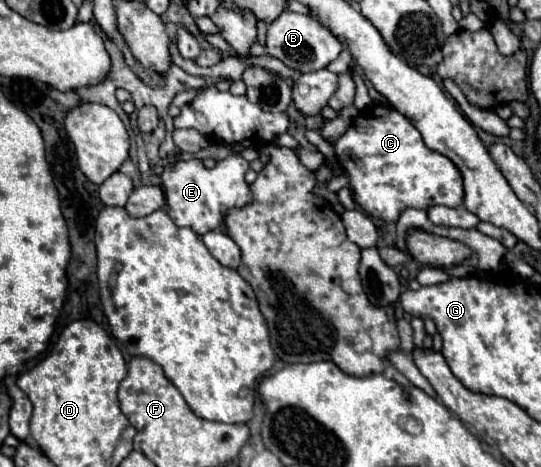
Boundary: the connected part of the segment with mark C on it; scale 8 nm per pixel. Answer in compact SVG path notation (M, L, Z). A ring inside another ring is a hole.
M371 104L361 110L345 134L335 140L337 162L349 178L355 202L373 218L397 222L405 208L463 204L463 176L443 154L429 150L419 130L393 106Z

